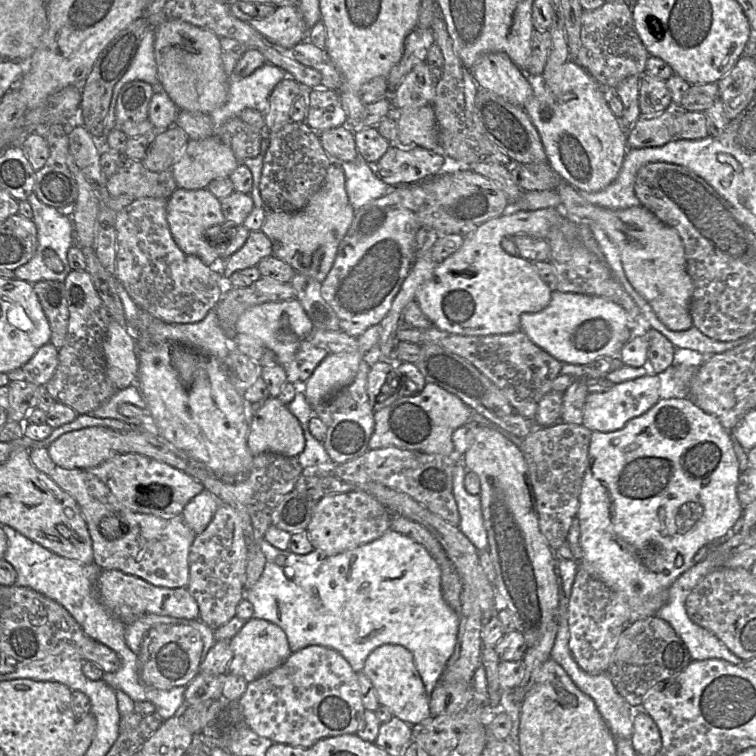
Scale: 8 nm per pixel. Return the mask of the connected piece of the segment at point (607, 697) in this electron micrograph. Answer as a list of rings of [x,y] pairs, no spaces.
[[[555,556],[555,571],[557,574],[557,581],[559,585],[559,607],[557,610],[558,632],[551,652],[551,658],[557,662],[571,678],[577,688],[591,697],[595,705],[604,719],[606,725],[610,729],[615,739],[631,739],[633,734],[633,721],[637,715],[637,710],[634,706],[630,705],[615,688],[608,671],[602,672],[597,675],[591,675],[583,671],[569,649],[569,625],[568,625],[568,605],[569,599],[566,598],[562,591],[562,580],[559,571],[559,559]]]

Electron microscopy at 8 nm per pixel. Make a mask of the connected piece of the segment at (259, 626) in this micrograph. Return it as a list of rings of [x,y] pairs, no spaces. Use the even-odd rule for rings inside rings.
[[[255,618],[245,622],[243,627],[230,640],[230,647],[233,656],[227,672],[243,677],[247,683],[275,669],[292,653],[287,637],[279,626],[267,620]]]

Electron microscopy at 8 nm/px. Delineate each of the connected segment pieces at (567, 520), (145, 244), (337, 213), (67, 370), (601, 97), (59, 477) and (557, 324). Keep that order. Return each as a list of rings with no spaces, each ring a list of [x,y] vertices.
[[[559,422],[533,428],[523,439],[509,436],[520,448],[527,463],[536,498],[539,528],[553,553],[567,541],[572,521],[577,517],[591,434],[592,431],[583,424]]]
[[[142,198],[136,199],[117,213],[115,277],[134,303],[154,318],[172,324],[199,322],[216,306],[225,290],[226,282],[216,271],[216,265],[208,267],[199,258],[185,254],[177,246],[169,229],[166,209],[166,199]]]
[[[331,164],[323,185],[303,209],[292,213],[267,210],[260,230],[272,243],[272,255],[288,263],[296,273],[322,283],[334,263],[338,246],[352,223],[354,213],[346,192],[344,172],[339,165]]]
[[[72,270],[64,286],[69,310],[68,329],[65,342],[58,350],[58,366],[44,388],[55,402],[73,408],[78,415],[89,414],[119,391],[108,378],[104,357],[110,316],[87,271]]]
[[[575,60],[566,61],[547,82],[531,78],[533,96],[523,106],[540,135],[547,161],[567,184],[580,192],[597,192],[611,184],[618,176],[627,149],[627,130],[611,111],[608,90],[603,88]]]
[[[45,447],[29,450],[33,466],[50,477],[78,504],[92,540],[93,562],[103,570],[118,570],[166,588],[186,588],[189,582],[188,554],[196,534],[181,515],[161,518],[129,510],[115,510],[94,498],[85,482],[85,470],[56,465]]]
[[[555,290],[549,305],[540,312],[525,312],[520,316],[520,330],[543,350],[561,363],[591,364],[597,360],[612,359],[618,356],[621,348],[633,337],[635,327],[627,311],[618,303],[608,298],[569,293]]]

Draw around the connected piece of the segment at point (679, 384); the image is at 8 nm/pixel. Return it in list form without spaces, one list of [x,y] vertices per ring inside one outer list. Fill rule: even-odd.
[[[676,348],[673,364],[659,376],[661,385],[669,387],[676,398],[688,398],[688,391],[696,370],[710,356],[699,352]]]

